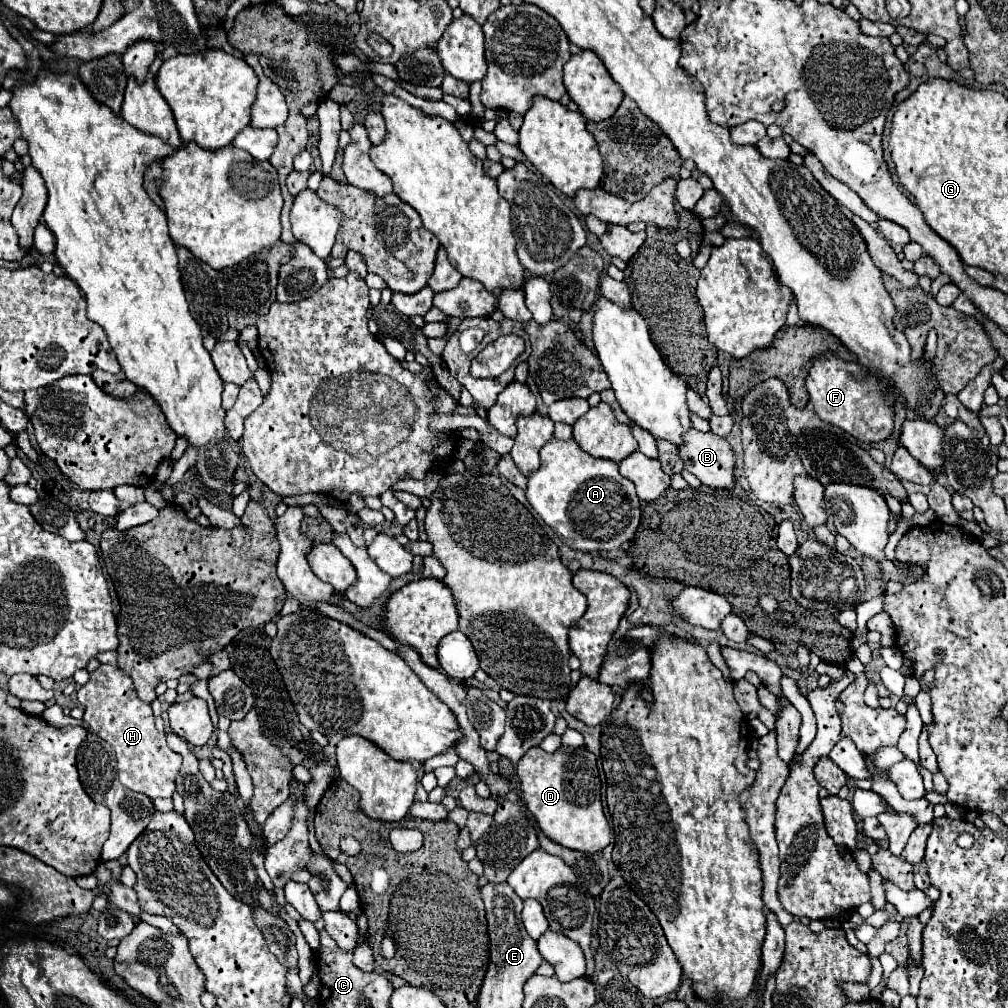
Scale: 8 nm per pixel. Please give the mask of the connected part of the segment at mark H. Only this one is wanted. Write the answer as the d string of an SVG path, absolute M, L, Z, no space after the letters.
M99 665L93 673L89 673L89 681L77 691L77 701L85 707L83 721L89 723L91 731L97 733L103 741L107 741L115 749L117 765L119 765L119 781L133 791L149 795L151 799L171 797L175 791L175 777L177 777L179 767L181 767L181 755L173 753L165 741L165 733L157 731L151 705L137 697L137 691L133 687L131 677L125 671L121 671L119 667Z

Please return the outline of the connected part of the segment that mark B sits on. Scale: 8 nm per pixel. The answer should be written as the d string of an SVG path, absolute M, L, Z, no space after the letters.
M689 429L683 443L679 457L703 487L713 491L731 491L735 487L735 453L723 437Z

